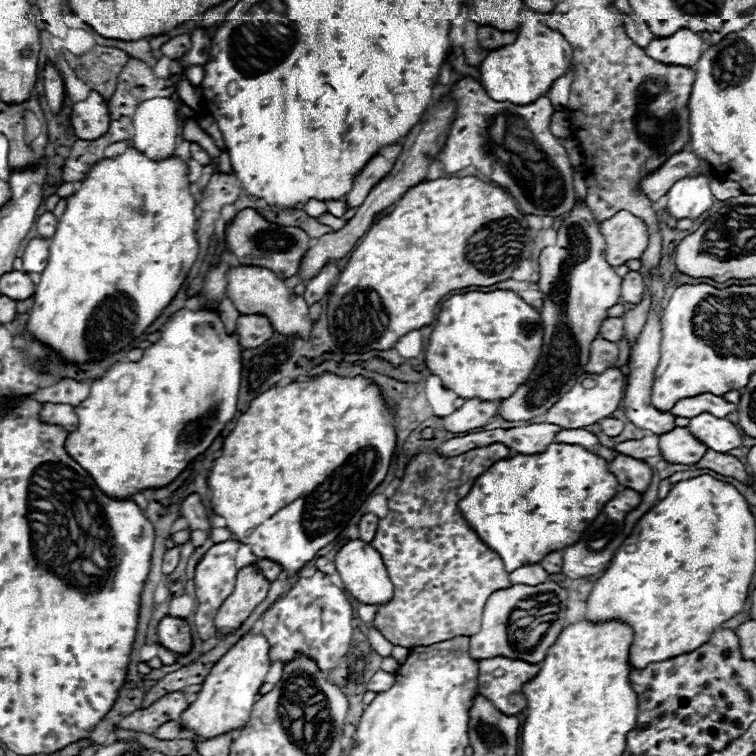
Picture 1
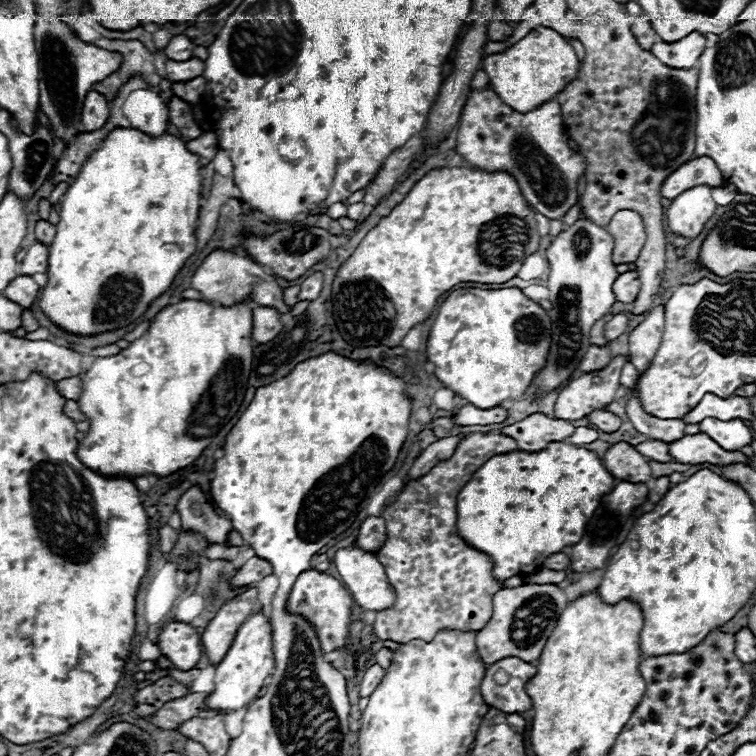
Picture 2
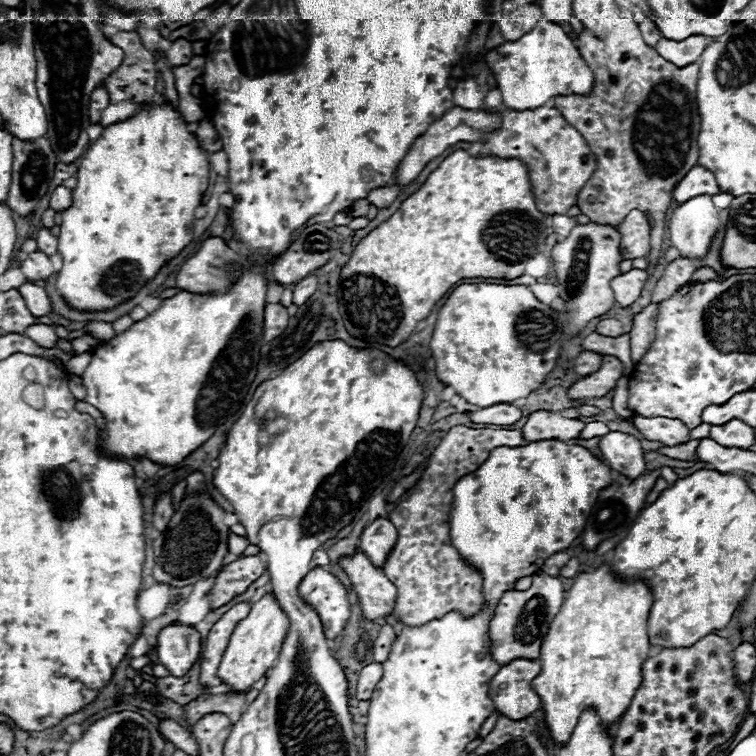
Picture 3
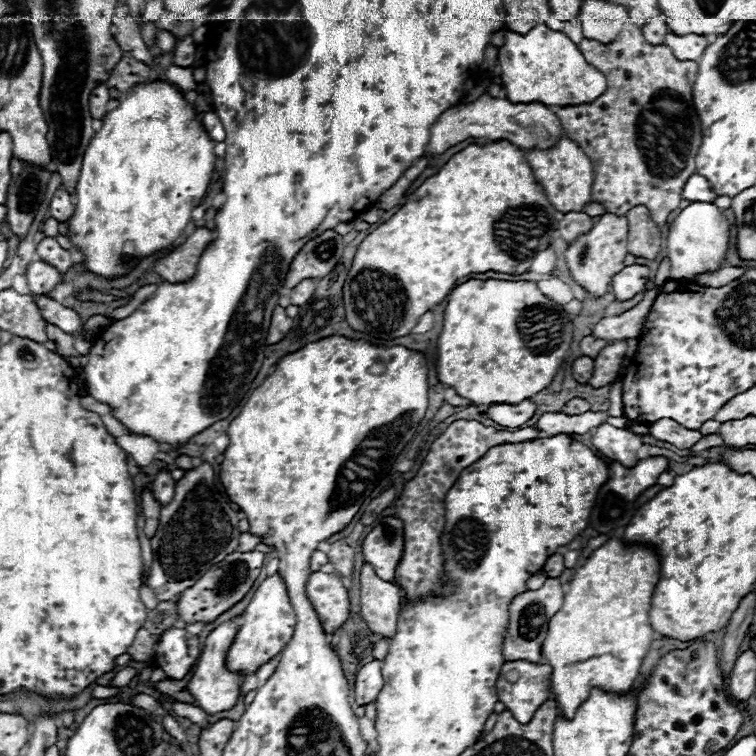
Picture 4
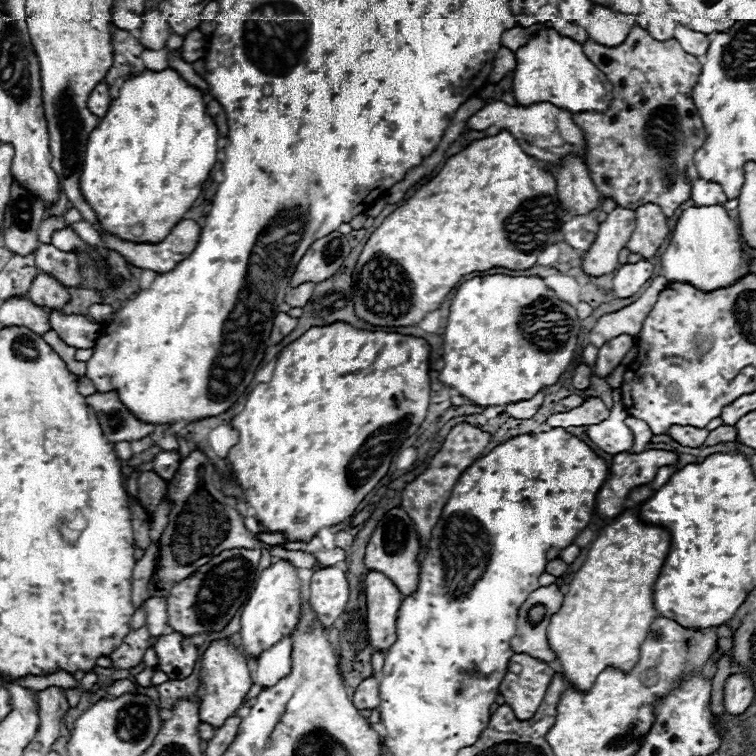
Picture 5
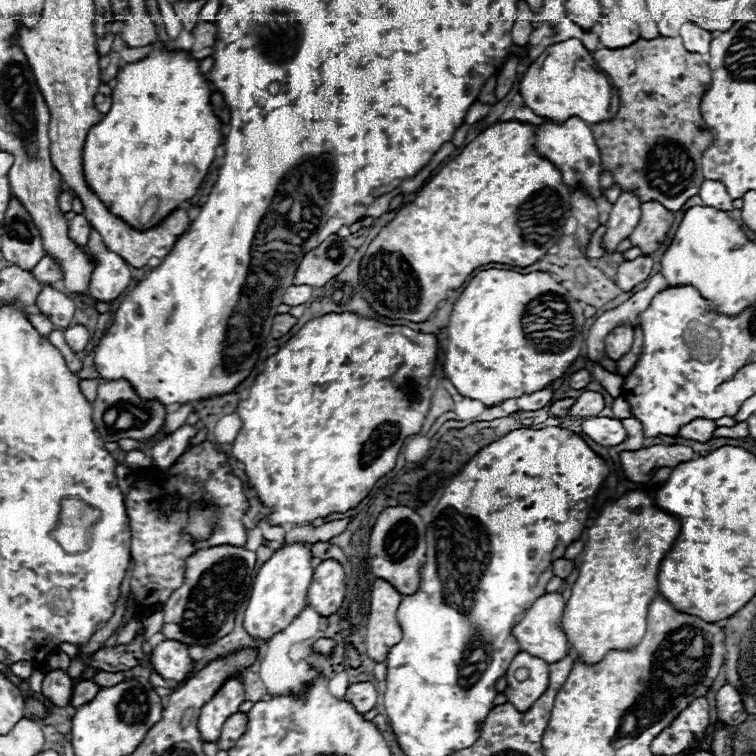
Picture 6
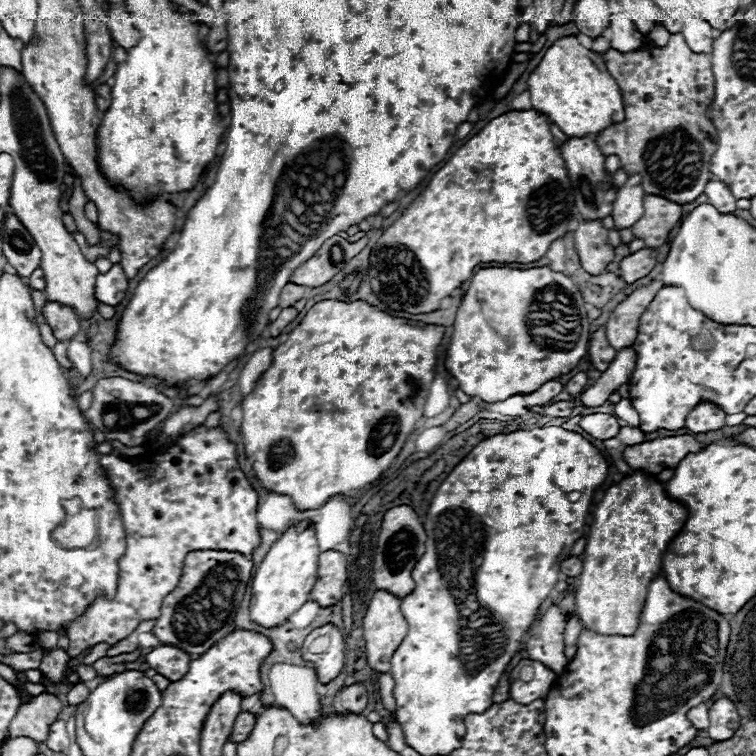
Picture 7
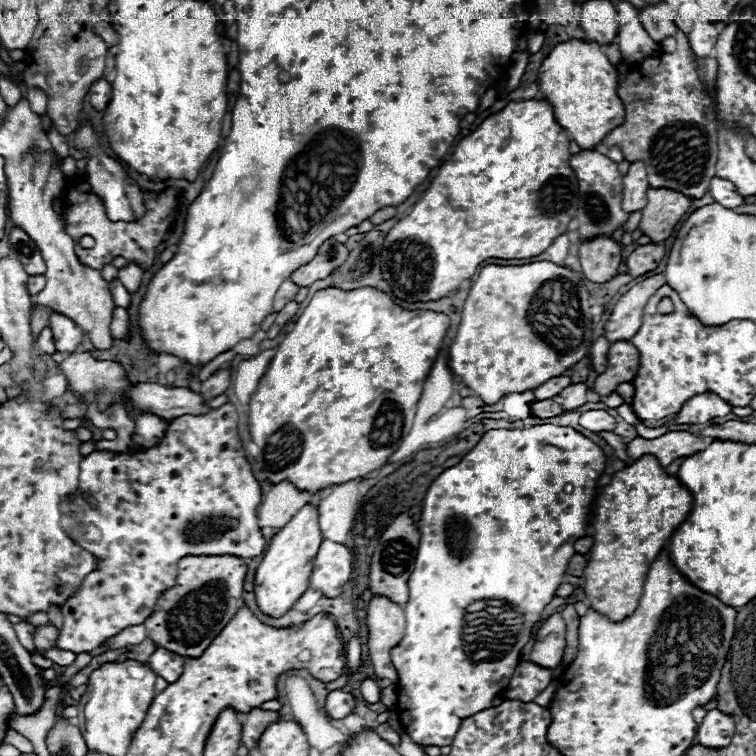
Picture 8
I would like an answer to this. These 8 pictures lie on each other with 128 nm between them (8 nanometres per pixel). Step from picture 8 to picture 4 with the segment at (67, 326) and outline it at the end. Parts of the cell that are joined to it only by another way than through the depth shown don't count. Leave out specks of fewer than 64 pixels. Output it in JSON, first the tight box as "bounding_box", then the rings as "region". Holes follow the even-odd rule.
{"bounding_box":[26,260,60,294],"region":[[[42,260],[30,262],[30,266],[26,268],[26,278],[32,294],[46,294],[56,284],[60,284],[60,272]]]}

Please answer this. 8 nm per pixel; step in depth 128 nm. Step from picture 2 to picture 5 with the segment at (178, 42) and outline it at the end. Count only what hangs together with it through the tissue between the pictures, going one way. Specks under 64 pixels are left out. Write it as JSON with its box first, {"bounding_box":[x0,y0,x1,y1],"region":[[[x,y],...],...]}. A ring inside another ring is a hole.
{"bounding_box":[182,30,206,62],"region":[[[192,30],[184,36],[184,44],[182,44],[182,60],[184,62],[196,62],[204,56],[204,48],[206,48],[206,38],[200,30]]]}

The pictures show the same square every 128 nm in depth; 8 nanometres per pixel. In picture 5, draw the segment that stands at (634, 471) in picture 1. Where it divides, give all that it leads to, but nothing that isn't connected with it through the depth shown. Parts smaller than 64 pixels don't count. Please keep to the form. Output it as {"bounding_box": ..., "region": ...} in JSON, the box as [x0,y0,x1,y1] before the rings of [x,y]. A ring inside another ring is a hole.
{"bounding_box":[588,392,634,454],"region":[[[616,392],[616,400],[610,412],[610,418],[588,426],[588,438],[604,452],[608,454],[620,454],[620,452],[630,452],[634,446],[634,434],[632,430],[624,424],[626,410],[622,404],[620,392]]]}

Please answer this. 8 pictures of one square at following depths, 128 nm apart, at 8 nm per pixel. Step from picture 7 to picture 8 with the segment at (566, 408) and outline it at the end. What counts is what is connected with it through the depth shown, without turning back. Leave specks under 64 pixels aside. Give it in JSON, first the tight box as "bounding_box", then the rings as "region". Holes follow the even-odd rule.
{"bounding_box":[532,398,566,418],"region":[[[552,398],[532,404],[532,414],[538,416],[538,418],[552,418],[552,416],[558,416],[562,412],[566,412],[566,410],[556,400],[552,400]]]}

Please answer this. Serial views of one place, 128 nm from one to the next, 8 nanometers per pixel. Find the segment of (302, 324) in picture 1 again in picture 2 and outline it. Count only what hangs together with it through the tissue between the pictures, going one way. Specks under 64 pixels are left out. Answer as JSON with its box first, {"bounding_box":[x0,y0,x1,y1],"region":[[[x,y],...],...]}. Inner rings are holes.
{"bounding_box":[192,250,292,314],"region":[[[214,250],[202,262],[202,266],[192,276],[192,288],[200,290],[206,300],[218,302],[222,306],[234,306],[238,302],[250,300],[256,306],[276,308],[280,314],[288,314],[292,310],[292,306],[284,304],[284,288],[278,286],[276,278],[270,272],[266,272],[260,264],[256,264],[254,260],[250,260],[246,256],[236,256],[236,254],[224,252],[224,250]]]}

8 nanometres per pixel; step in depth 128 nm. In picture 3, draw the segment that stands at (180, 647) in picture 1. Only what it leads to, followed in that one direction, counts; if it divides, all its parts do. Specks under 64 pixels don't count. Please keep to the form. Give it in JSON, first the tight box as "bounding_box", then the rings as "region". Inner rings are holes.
{"bounding_box":[156,624,202,676],"region":[[[170,624],[160,630],[156,642],[158,662],[164,664],[172,676],[184,676],[200,658],[202,638],[200,634],[182,624]]]}

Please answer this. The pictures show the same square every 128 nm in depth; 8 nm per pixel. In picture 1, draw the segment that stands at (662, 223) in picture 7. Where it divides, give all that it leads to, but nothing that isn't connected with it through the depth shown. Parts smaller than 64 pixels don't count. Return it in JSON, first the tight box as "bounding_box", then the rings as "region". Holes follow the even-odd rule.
{"bounding_box":[600,210,648,266],"region":[[[620,210],[608,220],[600,222],[606,238],[606,260],[612,266],[622,266],[626,260],[640,258],[648,248],[648,226],[642,218],[628,210]]]}

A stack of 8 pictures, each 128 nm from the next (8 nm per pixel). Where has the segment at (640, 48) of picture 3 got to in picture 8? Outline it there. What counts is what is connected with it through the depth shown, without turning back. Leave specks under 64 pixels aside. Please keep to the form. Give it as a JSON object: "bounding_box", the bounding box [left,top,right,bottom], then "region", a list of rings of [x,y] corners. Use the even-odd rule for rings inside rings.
{"bounding_box":[602,32,718,200],"region":[[[678,32],[674,38],[674,52],[650,56],[638,64],[622,60],[616,66],[620,84],[618,96],[624,102],[626,120],[602,140],[602,146],[618,146],[624,160],[630,164],[646,162],[650,188],[678,190],[680,194],[698,200],[708,192],[710,180],[716,176],[718,124],[714,116],[714,100],[698,76],[698,62],[694,60],[686,34]]]}

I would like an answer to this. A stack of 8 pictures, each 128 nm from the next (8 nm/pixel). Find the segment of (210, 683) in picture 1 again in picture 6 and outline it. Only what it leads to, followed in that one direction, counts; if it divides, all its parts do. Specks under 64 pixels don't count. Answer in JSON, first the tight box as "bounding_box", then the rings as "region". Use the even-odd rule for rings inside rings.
{"bounding_box":[244,544,312,640],"region":[[[292,544],[276,550],[268,562],[258,570],[244,612],[244,630],[256,640],[270,640],[282,632],[306,606],[306,594],[312,580],[312,556],[310,544]]]}

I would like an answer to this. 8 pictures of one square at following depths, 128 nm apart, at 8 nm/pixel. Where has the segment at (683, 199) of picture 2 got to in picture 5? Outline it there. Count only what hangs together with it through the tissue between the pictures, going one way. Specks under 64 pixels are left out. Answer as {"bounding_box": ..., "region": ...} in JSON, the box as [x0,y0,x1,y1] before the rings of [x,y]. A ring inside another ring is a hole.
{"bounding_box":[662,206,748,292],"region":[[[690,206],[686,208],[670,236],[670,244],[662,254],[662,276],[670,282],[688,282],[702,292],[716,288],[728,288],[748,274],[748,258],[742,254],[740,232],[736,222],[728,216],[726,208],[714,206]]]}

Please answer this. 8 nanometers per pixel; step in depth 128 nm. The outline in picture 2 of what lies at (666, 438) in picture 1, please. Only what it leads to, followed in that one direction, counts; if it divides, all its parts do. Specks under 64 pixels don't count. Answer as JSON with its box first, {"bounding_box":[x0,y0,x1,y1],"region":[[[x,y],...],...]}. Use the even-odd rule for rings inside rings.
{"bounding_box":[668,434,746,464],"region":[[[686,434],[674,442],[668,444],[670,448],[670,456],[676,462],[682,464],[702,464],[702,462],[710,462],[710,464],[734,464],[734,462],[746,462],[746,456],[740,452],[728,452],[722,450],[710,436],[706,434]]]}

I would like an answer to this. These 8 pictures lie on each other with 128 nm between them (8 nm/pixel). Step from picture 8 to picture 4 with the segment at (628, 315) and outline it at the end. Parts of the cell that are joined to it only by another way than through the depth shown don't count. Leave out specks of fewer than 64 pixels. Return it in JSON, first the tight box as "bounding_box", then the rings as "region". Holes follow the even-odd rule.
{"bounding_box":[588,340,626,388],"region":[[[616,340],[610,346],[606,346],[594,360],[594,372],[588,384],[592,388],[604,388],[616,382],[624,354],[626,354],[626,340]]]}

